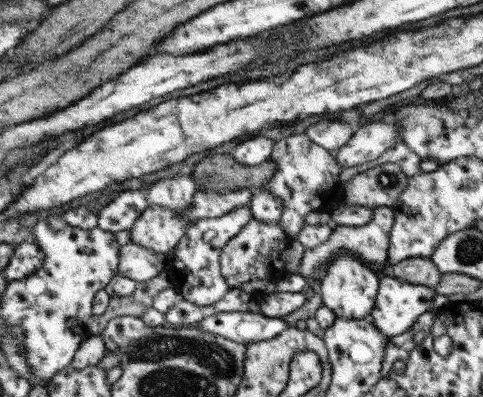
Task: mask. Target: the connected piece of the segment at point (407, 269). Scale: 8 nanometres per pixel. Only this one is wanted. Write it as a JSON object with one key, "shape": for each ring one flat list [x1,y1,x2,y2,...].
{"shape":[[412,257,396,262,391,268,393,278,408,284,417,284,435,289,440,273,429,258]]}

